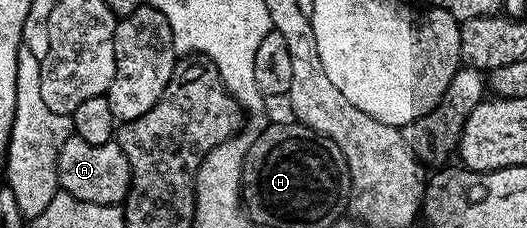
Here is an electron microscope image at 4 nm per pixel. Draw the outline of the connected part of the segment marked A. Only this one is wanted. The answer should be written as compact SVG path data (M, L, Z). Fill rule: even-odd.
M72 134L65 146L61 146L57 170L60 189L68 192L73 198L81 198L81 202L119 206L127 199L127 191L131 185L129 158L125 158L118 142L89 146L85 138Z

